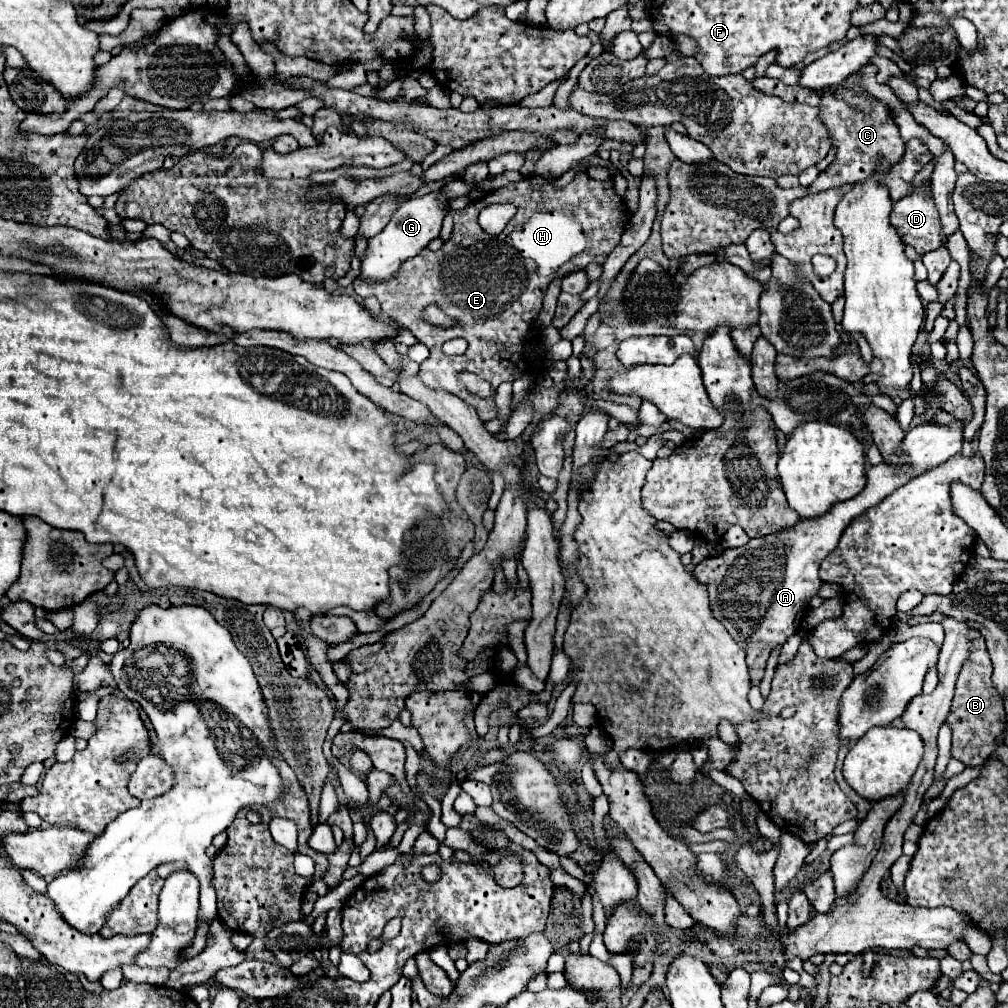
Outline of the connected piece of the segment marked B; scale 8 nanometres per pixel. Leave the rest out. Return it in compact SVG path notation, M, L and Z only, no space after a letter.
M977 638L971 642L969 660L965 660L965 664L959 672L955 700L953 700L951 712L945 720L953 732L951 756L971 768L985 764L985 760L995 750L995 738L1005 730L1003 700L1001 700L1001 694L997 692L997 688L993 688L991 672L993 672L993 668L991 668L991 658L989 658L985 640Z

